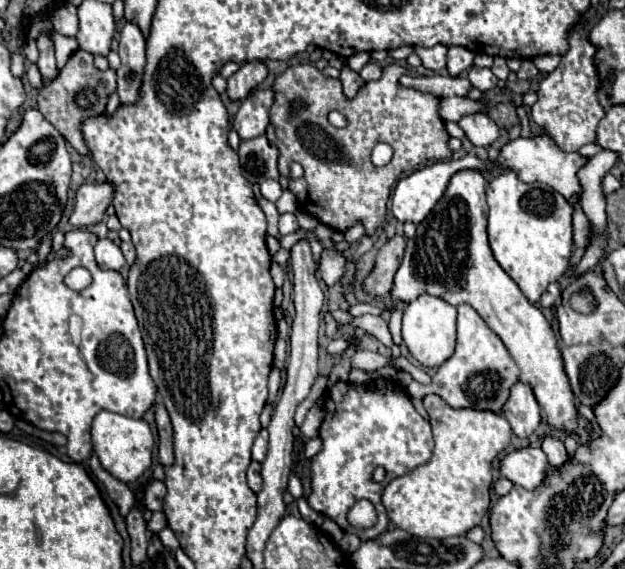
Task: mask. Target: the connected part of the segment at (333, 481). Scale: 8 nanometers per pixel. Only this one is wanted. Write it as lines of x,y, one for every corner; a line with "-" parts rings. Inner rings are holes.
378,380
374,386
354,386
354,384
346,384
346,382
338,382
336,386
328,388
324,394
324,408
326,408
326,418
320,426
320,438
324,440
322,450
312,458
312,492
308,496
308,504
332,518
344,532
356,534
360,540
368,540
368,538
376,538
380,532
384,532
388,528
388,516
386,510
380,502
382,490
396,478
402,476
410,470
414,470
416,466
424,464
430,460
432,456
432,448
434,448
434,440
432,440
432,430
428,420
424,420
416,408
412,406
412,402
404,396
402,390
396,390
394,384
390,380
-
376,466
382,466
386,470
386,478
380,484
372,482
372,472
-
360,498
368,498
378,514
378,520
374,526
370,528
356,528
348,522
348,510
354,506
356,500

